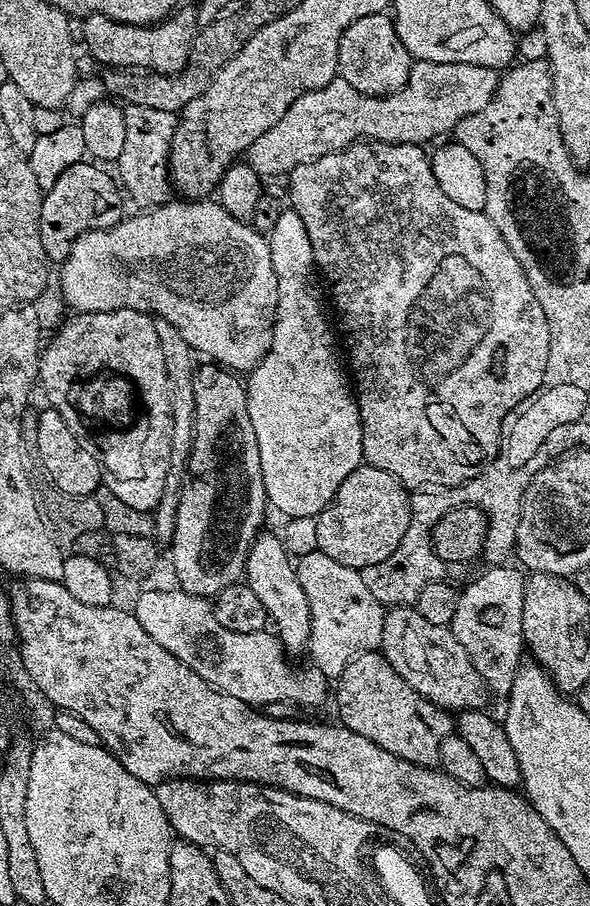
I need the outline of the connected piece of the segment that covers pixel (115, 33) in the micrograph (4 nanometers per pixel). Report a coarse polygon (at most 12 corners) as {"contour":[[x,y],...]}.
{"contour":[[195,7],[158,24],[83,17],[104,68],[172,76],[190,58]]}

